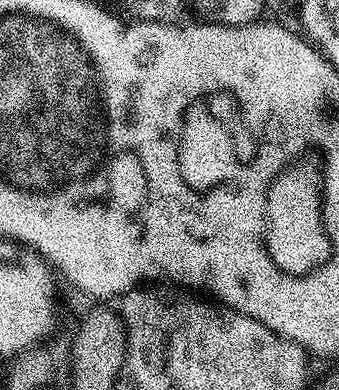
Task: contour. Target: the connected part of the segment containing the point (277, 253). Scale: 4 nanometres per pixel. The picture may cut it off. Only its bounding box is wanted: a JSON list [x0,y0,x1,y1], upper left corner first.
[265,161,323,275]

